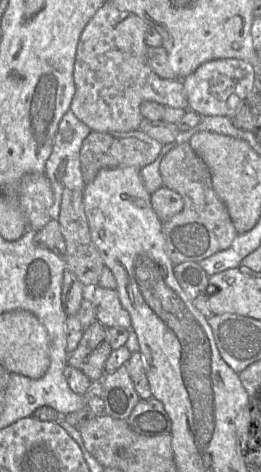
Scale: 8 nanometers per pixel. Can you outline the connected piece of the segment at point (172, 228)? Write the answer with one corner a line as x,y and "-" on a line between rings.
189,142
169,151
160,162
163,187
177,192
184,201
181,212
163,221
165,252
174,265
200,262
229,248
237,236
225,204
213,189
211,173
206,163
194,152

